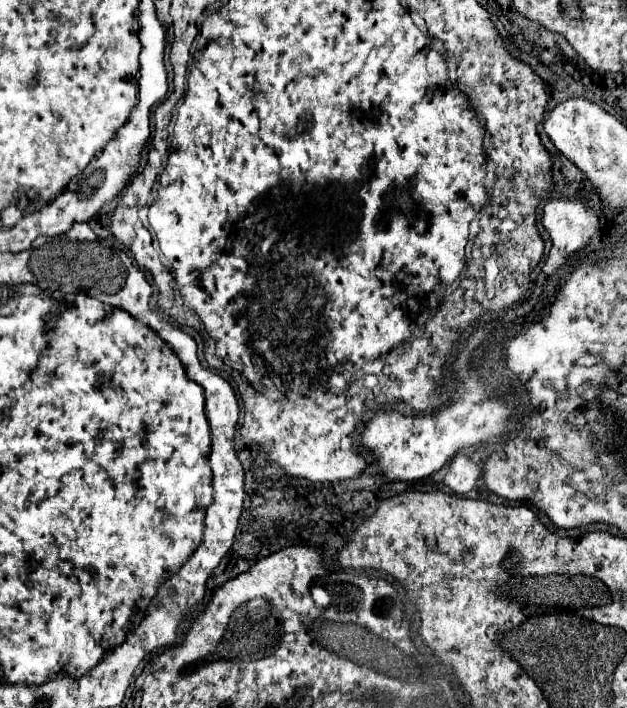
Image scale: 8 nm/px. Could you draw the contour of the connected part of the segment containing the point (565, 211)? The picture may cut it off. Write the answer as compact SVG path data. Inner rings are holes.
M556 199L556 201L548 201L548 203L546 203L544 215L542 215L542 225L544 225L544 229L548 231L548 235L550 235L550 239L552 239L552 249L550 249L550 255L548 255L548 259L546 259L542 271L544 271L546 275L552 275L558 267L562 267L562 263L564 263L572 253L584 249L584 247L590 243L592 235L598 231L598 215L596 215L592 209L584 207L584 205L582 205L580 201L576 201L576 199Z

